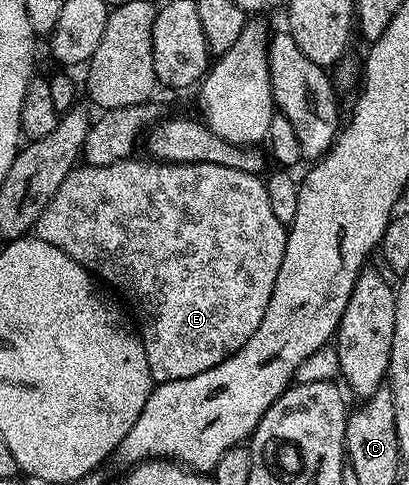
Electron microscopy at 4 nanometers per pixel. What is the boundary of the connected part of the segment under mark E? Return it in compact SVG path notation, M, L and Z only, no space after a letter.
M133 156L105 166L77 165L76 169L68 173L66 180L62 180L58 192L54 192L54 200L46 204L46 212L42 212L42 216L36 222L34 234L35 237L46 240L46 244L54 244L54 248L62 248L66 256L82 264L109 287L117 286L128 297L133 310L131 313L138 319L138 333L146 348L153 383L186 380L190 376L198 376L198 372L206 372L206 368L214 368L222 364L222 360L238 352L238 348L242 348L242 344L246 344L246 340L250 340L250 336L258 332L266 316L266 304L270 304L270 296L274 296L274 284L278 280L278 268L282 268L282 256L286 252L288 232L278 220L278 216L274 216L274 211L270 209L270 200L266 197L263 177L238 172L238 168L226 168L222 164L155 160L139 162L138 159L139 157Z

